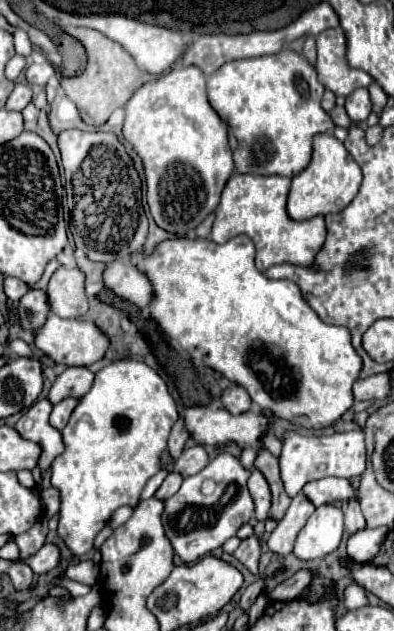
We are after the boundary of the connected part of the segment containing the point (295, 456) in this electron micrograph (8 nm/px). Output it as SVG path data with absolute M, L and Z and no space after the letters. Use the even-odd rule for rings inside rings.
M361 429L333 433L333 435L301 435L297 431L283 433L283 449L279 455L279 469L285 493L295 497L307 481L323 477L351 479L365 471L365 435Z

